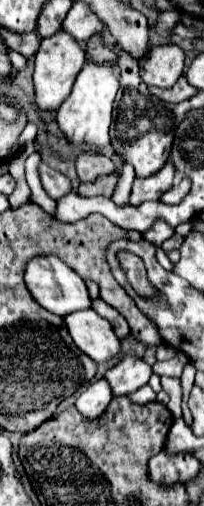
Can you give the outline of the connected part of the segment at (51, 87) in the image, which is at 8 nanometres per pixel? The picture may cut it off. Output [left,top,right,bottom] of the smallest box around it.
[34,31,86,111]

